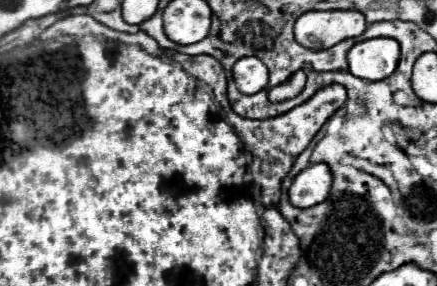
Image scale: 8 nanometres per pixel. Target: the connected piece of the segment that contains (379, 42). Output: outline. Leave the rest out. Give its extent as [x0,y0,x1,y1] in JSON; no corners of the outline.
[349,38,399,80]

